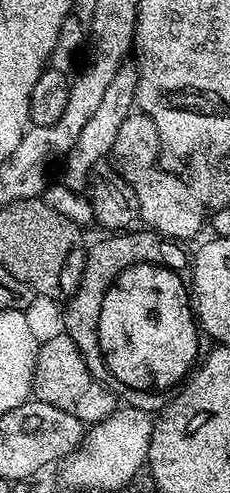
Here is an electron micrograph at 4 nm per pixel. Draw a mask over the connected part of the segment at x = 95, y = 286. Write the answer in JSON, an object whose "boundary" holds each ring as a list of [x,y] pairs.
{"boundary":[[[124,231],[119,235],[105,236],[108,237],[105,241],[100,241],[93,249],[91,246],[87,250],[80,286],[77,287],[64,309],[64,332],[70,335],[70,339],[74,339],[82,359],[86,359],[86,365],[90,367],[94,377],[101,381],[117,399],[123,402],[125,406],[156,415],[168,406],[170,398],[165,393],[158,395],[158,397],[150,397],[144,391],[132,389],[130,383],[126,383],[124,379],[118,379],[118,375],[110,369],[110,363],[108,363],[106,353],[104,353],[104,303],[106,303],[108,295],[116,287],[120,287],[118,285],[120,267],[126,267],[126,265],[134,263],[136,259],[138,261],[140,259],[152,259],[152,261],[160,261],[166,265],[168,263],[182,265],[182,263],[190,263],[190,257],[187,252],[180,250],[183,248],[177,242],[167,237],[161,237],[158,233],[151,231],[132,232],[136,231]]]}

